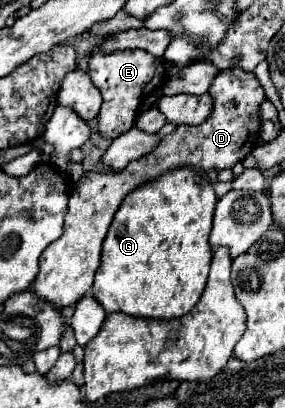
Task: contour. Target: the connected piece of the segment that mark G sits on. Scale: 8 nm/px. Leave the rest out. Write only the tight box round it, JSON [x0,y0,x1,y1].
[91,168,215,320]

